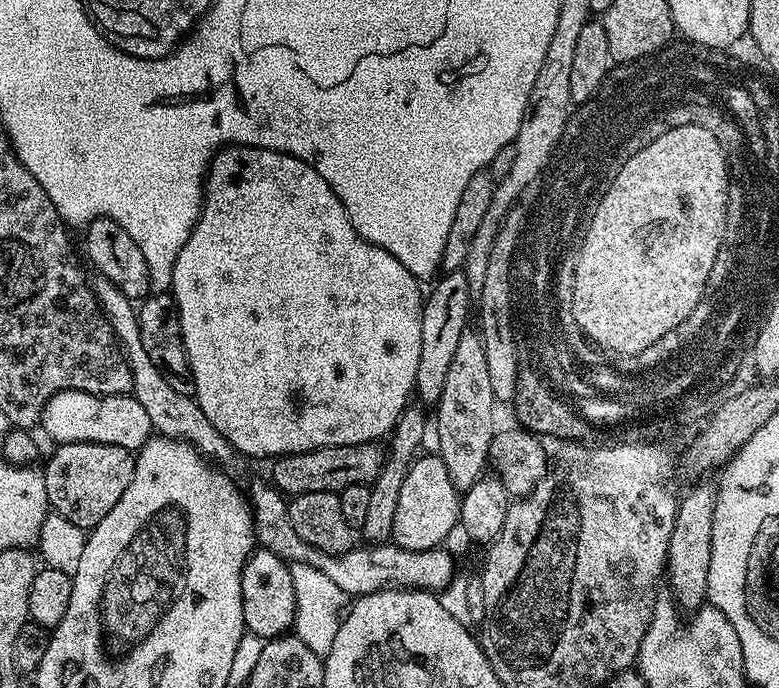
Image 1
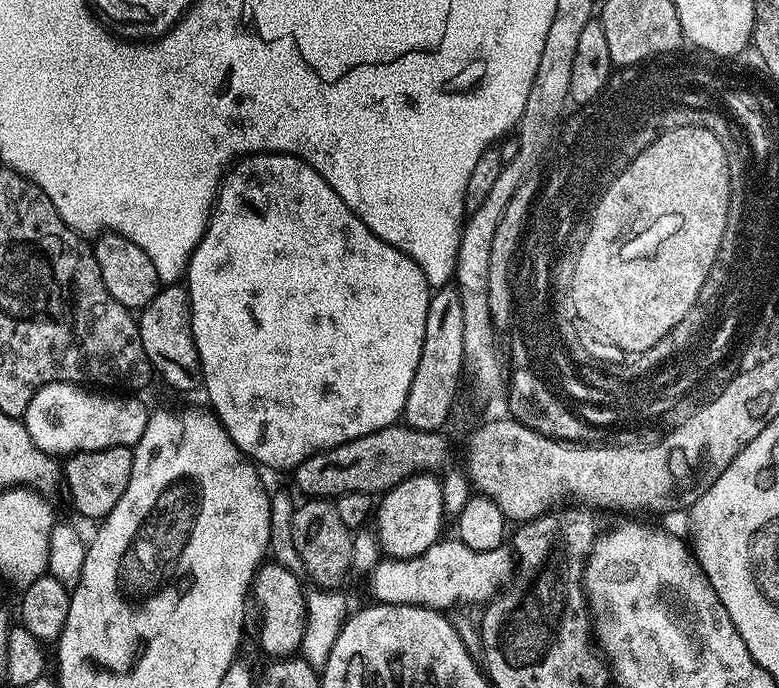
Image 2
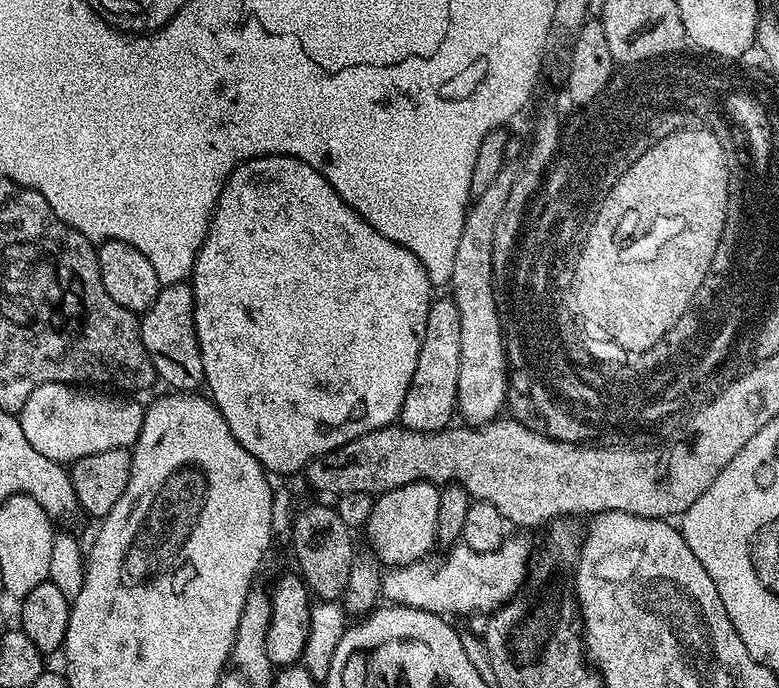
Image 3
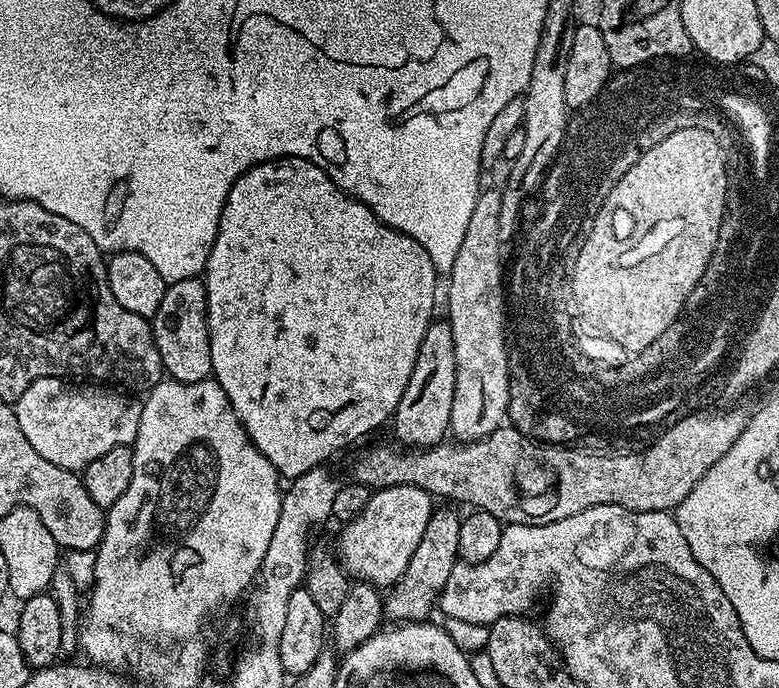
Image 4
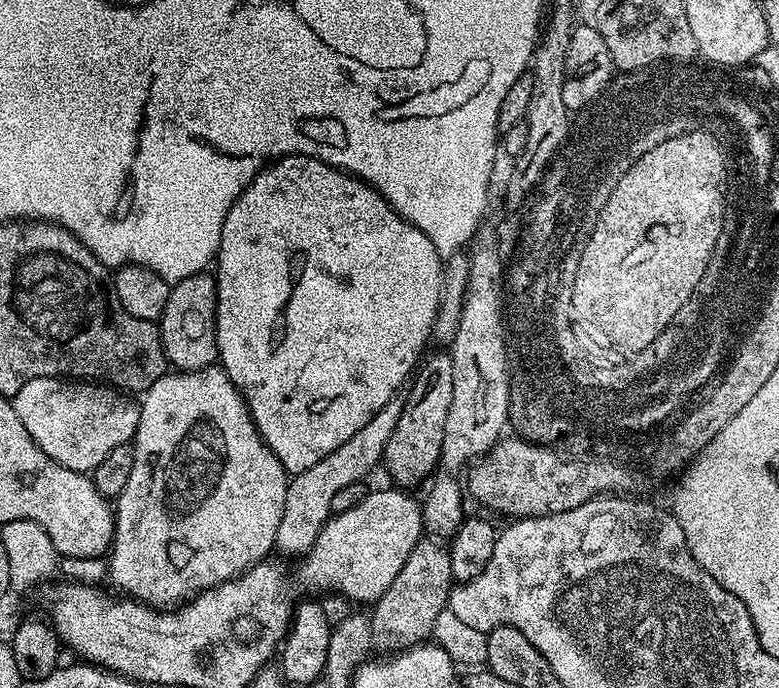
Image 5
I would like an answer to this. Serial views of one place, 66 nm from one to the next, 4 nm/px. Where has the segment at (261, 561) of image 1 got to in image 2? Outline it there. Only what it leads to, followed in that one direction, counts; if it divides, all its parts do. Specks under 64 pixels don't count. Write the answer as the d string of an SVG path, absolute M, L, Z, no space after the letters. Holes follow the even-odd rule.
M275 562L261 563L252 578L250 600L251 603L256 603L256 608L260 611L260 648L268 655L268 658L291 656L299 649L302 642L304 637L304 619L308 616L308 607L306 605L306 590L300 586L300 578L297 573L286 570L286 566Z

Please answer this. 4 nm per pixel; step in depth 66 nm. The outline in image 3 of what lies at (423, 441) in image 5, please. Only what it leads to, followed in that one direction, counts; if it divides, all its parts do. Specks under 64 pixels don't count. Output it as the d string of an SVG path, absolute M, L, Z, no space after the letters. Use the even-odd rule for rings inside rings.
M451 298L433 299L430 314L426 318L426 334L422 334L422 350L418 350L418 366L414 366L414 378L406 390L406 398L400 407L399 423L415 432L439 432L453 423L452 412L457 411L458 370L462 362L462 318L458 318L458 306Z

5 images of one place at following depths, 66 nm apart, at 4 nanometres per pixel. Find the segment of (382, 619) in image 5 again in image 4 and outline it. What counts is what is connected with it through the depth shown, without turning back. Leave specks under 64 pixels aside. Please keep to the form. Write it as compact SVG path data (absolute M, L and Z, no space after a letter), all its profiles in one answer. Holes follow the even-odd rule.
M437 505L426 524L422 541L418 544L410 563L399 581L391 587L385 597L385 617L392 622L419 623L427 621L430 612L435 611L439 594L446 586L446 581L459 563L458 537L461 529L461 515L451 505Z

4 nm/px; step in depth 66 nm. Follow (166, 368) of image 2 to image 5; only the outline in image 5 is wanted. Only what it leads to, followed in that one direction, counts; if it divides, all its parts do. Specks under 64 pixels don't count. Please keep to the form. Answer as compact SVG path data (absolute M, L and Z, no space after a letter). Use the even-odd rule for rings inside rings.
M211 271L190 274L190 278L182 278L171 285L166 298L166 310L162 310L158 321L160 337L164 353L169 365L181 372L193 372L203 368L211 368L218 360L218 338L216 337L216 278Z

